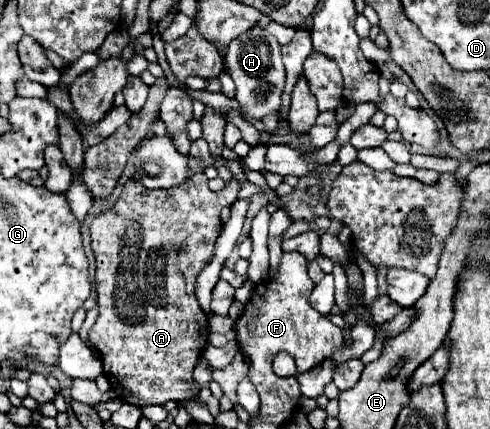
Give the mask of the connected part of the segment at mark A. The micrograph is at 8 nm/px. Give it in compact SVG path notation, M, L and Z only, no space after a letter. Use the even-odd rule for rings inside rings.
M202 172L169 190L147 190L139 186L139 182L129 180L117 204L93 220L91 248L97 264L95 288L101 312L89 330L89 340L99 350L103 370L119 400L143 408L169 400L181 402L199 394L193 368L205 352L209 324L195 298L195 274L211 256L215 238L221 230L219 214L223 206L231 206L237 200L237 194L239 182L235 178L231 178L223 190L211 192L208 178ZM177 244L183 246L183 252L177 252Z

